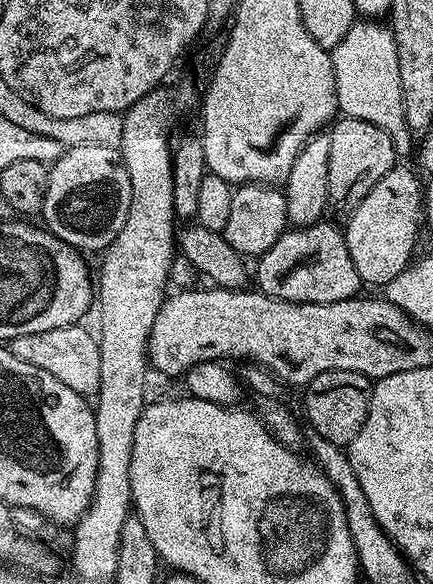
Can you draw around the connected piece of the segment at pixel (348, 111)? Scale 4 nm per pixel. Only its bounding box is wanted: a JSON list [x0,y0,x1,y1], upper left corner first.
[331,19,415,157]

